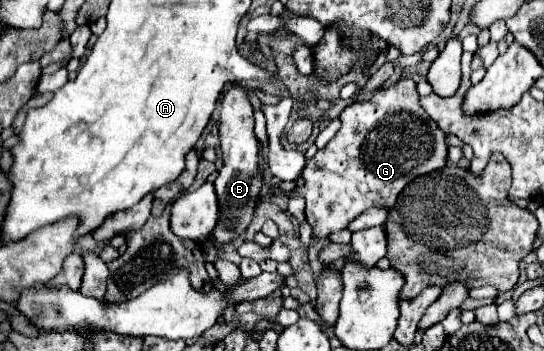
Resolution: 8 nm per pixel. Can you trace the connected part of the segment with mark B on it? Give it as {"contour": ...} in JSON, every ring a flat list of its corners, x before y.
{"contour":[[240,86,230,88,220,100,220,150,224,166,214,182,214,190,218,196,220,218,212,230,212,238,220,244,234,242,252,222,254,208,260,202,262,176,258,172,258,152,260,144,254,134,254,110,246,98,246,92]]}

